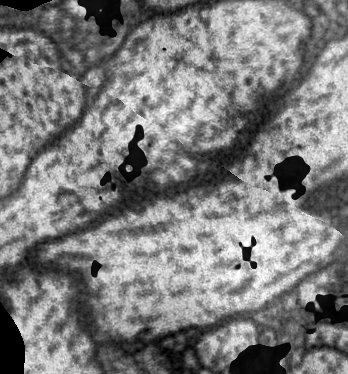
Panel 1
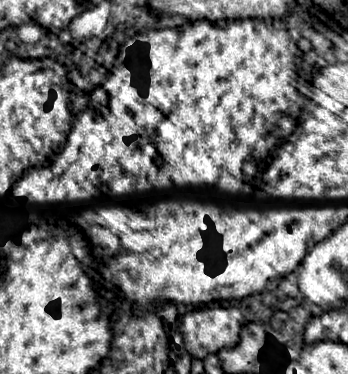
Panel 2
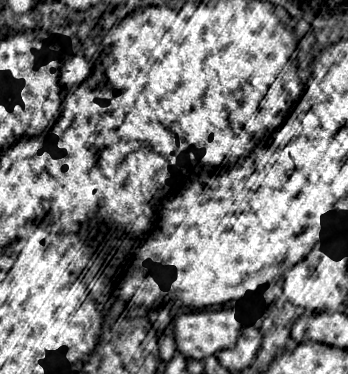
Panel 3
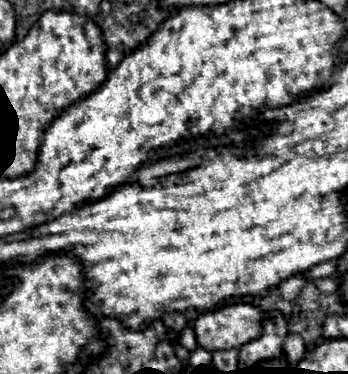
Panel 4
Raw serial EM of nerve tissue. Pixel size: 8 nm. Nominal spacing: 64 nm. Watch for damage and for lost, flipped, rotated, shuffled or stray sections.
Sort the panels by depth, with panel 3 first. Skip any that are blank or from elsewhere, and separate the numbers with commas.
3, 2, 1, 4

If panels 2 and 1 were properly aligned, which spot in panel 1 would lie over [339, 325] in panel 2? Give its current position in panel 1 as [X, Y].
[334, 334]

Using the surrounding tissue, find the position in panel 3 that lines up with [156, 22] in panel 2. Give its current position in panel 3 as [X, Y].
[152, 2]

